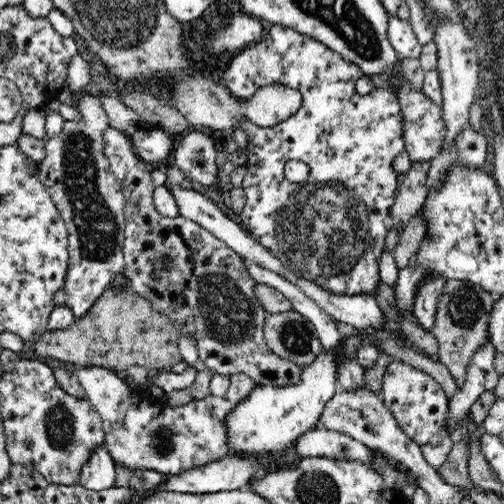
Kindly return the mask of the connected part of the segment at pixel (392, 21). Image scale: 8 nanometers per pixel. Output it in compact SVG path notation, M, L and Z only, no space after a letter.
M390 17L388 20L387 36L399 57L419 58L422 46L417 41L411 24L406 20Z

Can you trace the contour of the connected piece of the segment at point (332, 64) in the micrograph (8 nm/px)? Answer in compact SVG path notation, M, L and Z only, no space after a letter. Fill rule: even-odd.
M281 25L267 26L266 34L263 39L254 46L244 50L239 56L236 56L232 61L225 66L227 69L223 74L223 81L220 82L222 86L228 87L232 94L238 97L248 98L252 96L256 90L260 90L262 86L270 86L276 82L295 88L302 93L302 106L300 110L288 118L285 122L274 127L263 128L251 123L241 123L241 129L248 134L248 154L249 161L246 164L247 174L243 179L241 187L246 193L246 206L241 212L241 225L246 228L254 238L262 243L264 247L268 247L270 251L274 252L289 270L292 270L295 275L306 278L326 290L336 291L338 293L359 293L364 291L366 293L374 294L375 286L380 280L379 266L380 255L384 246L384 238L386 238L387 225L385 216L390 210L395 194L397 193L397 172L394 170L394 158L406 150L406 141L404 141L405 119L402 115L402 105L398 101L398 97L393 92L390 92L382 87L374 87L367 96L360 95L356 91L356 84L358 80L365 76L364 71L360 69L354 62L349 62L344 59L342 54L331 50L320 39L312 38L306 34L301 34L296 28L286 28ZM287 160L302 160L309 166L308 179L300 183L289 182L284 177L284 164Z

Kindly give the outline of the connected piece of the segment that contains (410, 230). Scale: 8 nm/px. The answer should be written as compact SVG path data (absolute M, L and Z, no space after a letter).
M419 211L403 226L399 234L399 241L393 250L393 257L399 269L405 269L411 262L424 235L425 220Z

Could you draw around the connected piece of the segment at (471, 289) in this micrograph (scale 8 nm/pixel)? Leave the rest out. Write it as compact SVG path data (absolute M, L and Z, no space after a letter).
M446 279L436 310L436 324L433 335L439 344L436 359L440 361L453 376L457 390L466 384L466 374L472 356L478 348L486 346L488 317L491 313L496 296L484 287L469 280Z

